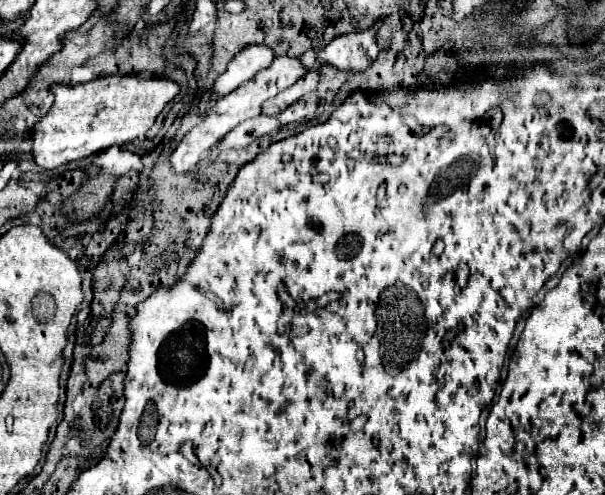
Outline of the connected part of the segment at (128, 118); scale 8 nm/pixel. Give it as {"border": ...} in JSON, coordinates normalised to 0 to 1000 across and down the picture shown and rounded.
{"border":[[[174,152],[131,172],[88,172],[91,208],[84,212],[81,228],[51,265],[51,289],[55,289],[51,317],[68,341],[94,341],[114,325],[174,305],[183,293],[203,293],[210,285],[220,285],[226,281],[226,273],[243,269],[250,261],[260,232],[293,188],[296,172],[286,164],[256,160],[256,156],[226,160],[220,152]]]}

